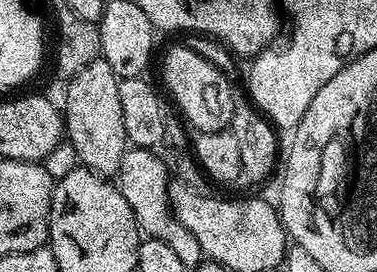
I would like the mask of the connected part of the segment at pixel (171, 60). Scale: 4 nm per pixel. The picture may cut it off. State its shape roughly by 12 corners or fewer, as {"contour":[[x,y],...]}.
{"contour":[[191,47],[163,55],[170,102],[205,133],[231,126],[236,92]]}

